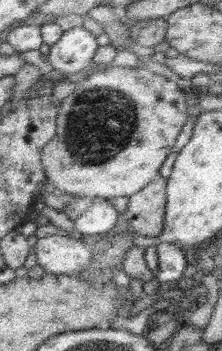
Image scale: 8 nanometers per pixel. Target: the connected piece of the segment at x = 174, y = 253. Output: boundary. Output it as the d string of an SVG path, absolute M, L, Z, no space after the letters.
M163 242L158 246L159 271L157 279L162 283L176 282L184 278L188 265L192 263L181 245L176 242Z

